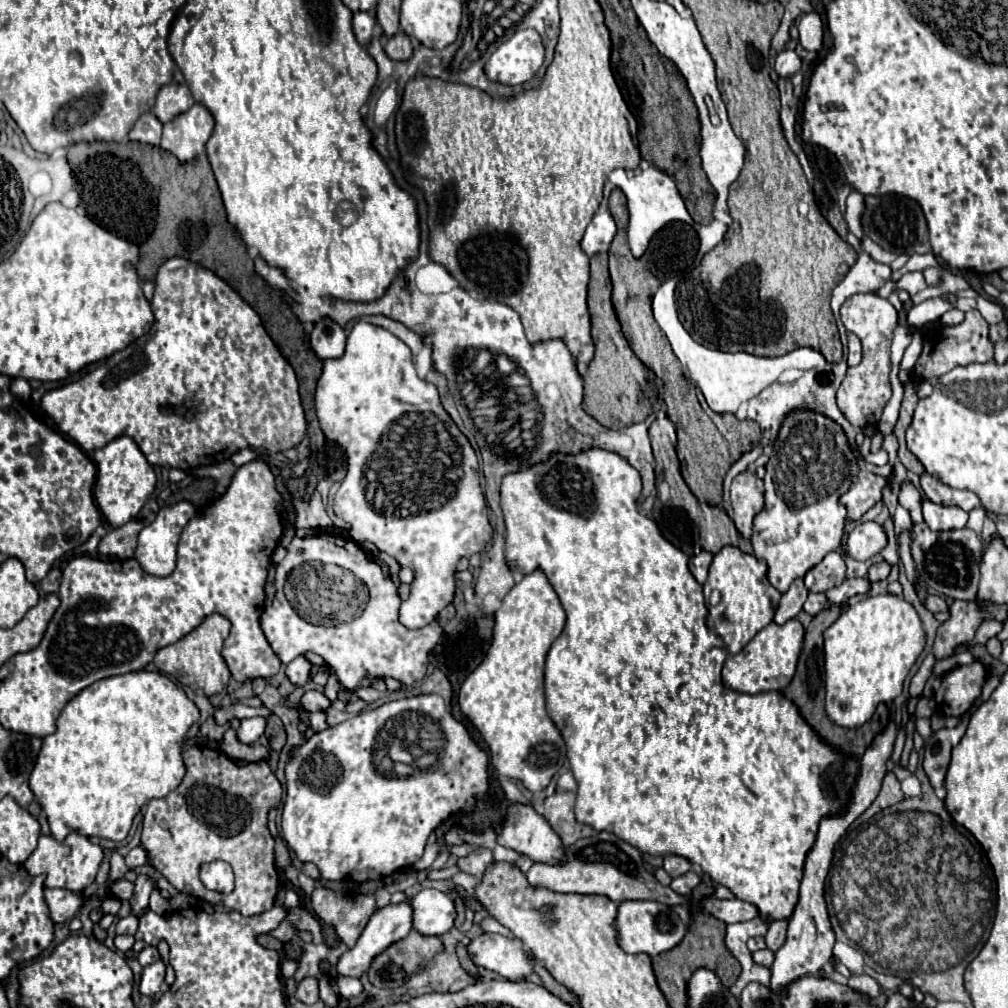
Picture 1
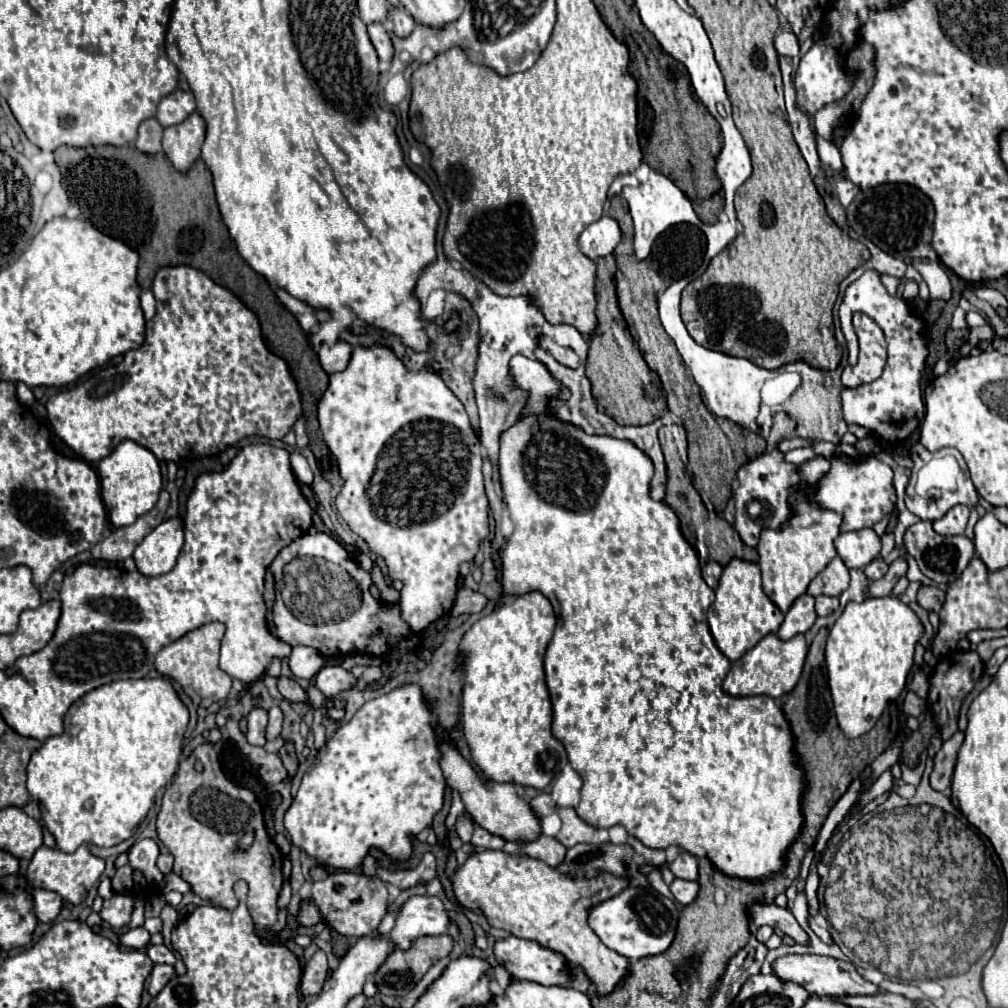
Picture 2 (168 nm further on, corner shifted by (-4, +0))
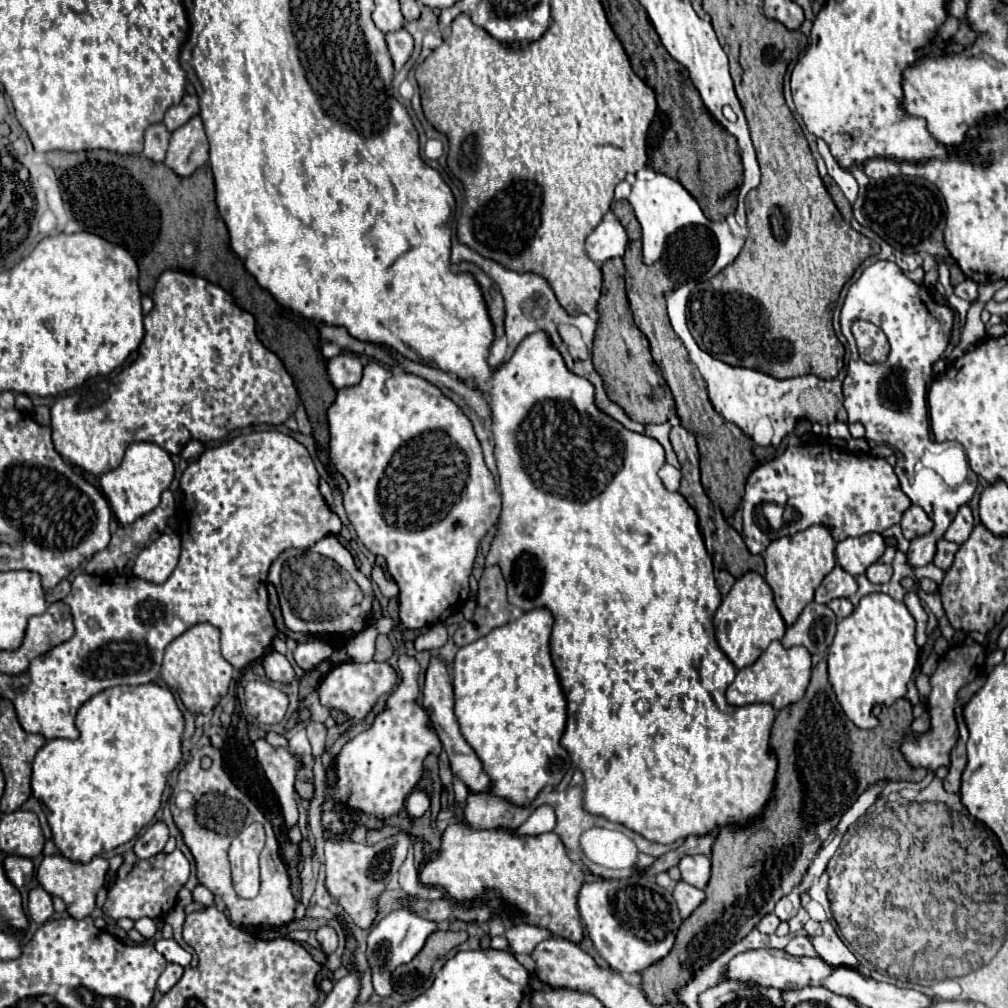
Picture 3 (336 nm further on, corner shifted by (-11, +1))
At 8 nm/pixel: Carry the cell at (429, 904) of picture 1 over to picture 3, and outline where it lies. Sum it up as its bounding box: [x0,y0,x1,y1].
[367,908,437,997]

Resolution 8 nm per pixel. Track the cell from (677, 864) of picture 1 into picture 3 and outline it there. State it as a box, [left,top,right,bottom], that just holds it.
[679,856,711,890]

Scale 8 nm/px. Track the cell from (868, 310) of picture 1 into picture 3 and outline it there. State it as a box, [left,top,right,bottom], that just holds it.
[853,320,889,364]

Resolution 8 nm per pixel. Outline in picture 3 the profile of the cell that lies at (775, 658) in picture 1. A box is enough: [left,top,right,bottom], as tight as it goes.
[727,642,811,710]

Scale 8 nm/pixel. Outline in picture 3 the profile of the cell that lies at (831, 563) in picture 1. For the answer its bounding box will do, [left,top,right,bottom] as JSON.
[815,566,857,604]

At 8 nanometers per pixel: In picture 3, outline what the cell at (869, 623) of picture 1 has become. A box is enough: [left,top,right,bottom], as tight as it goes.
[827,592,917,728]

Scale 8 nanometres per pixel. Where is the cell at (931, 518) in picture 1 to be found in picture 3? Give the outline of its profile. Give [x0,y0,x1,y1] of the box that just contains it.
[943,506,973,544]

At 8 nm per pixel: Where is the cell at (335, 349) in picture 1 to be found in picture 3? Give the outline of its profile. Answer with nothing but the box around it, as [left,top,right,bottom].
[327,354,363,390]

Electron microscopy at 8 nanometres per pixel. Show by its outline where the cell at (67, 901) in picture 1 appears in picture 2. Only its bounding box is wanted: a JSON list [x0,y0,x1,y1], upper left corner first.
[34,889,62,923]

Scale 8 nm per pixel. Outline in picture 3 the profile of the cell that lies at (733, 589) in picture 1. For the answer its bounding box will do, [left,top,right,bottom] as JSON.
[713,572,787,670]

